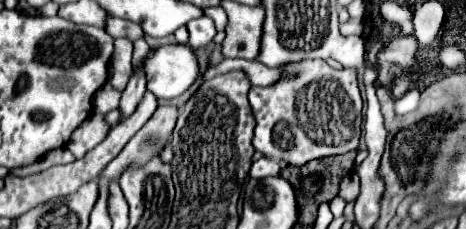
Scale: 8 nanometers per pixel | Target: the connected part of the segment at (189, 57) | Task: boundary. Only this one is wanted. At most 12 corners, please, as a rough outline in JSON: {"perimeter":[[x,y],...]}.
{"perimeter":[[160,46],[146,60],[148,90],[166,100],[202,74],[194,50]]}

